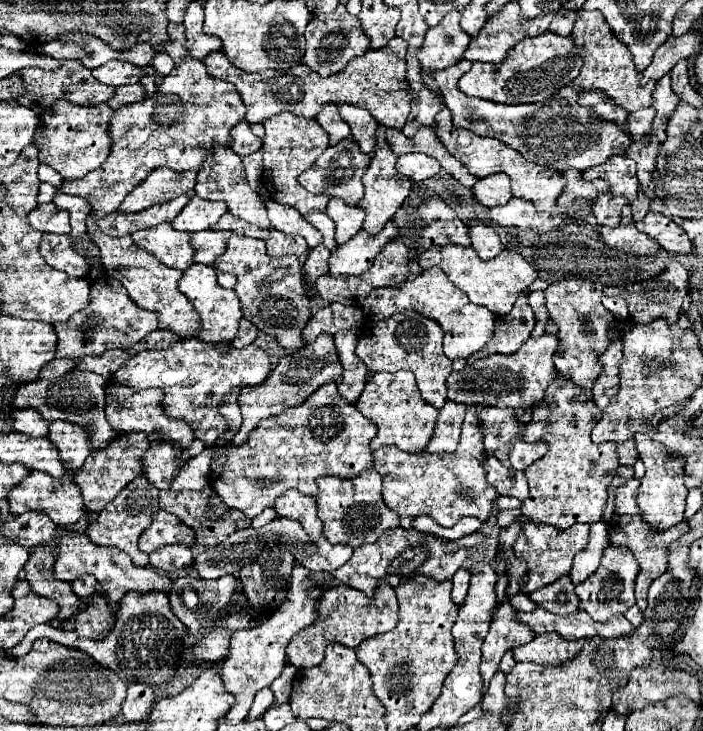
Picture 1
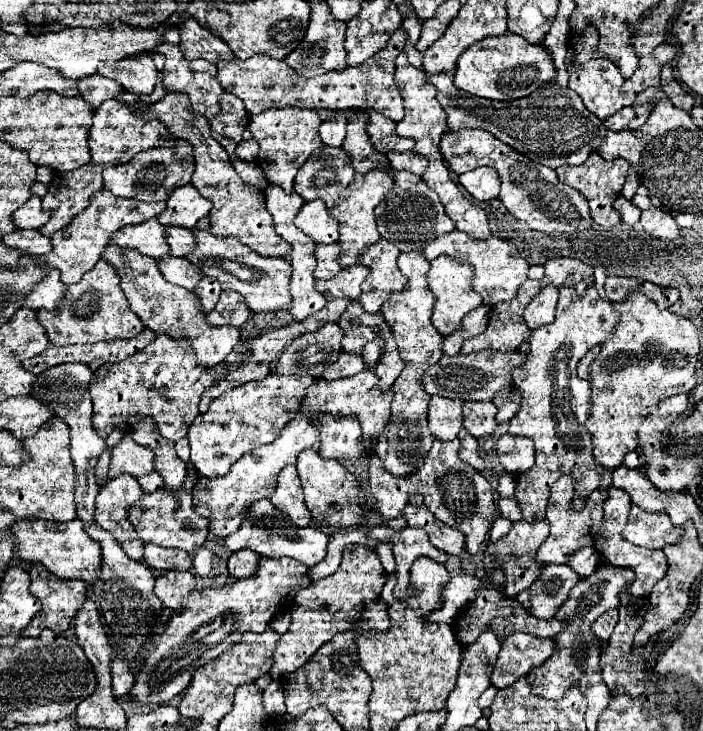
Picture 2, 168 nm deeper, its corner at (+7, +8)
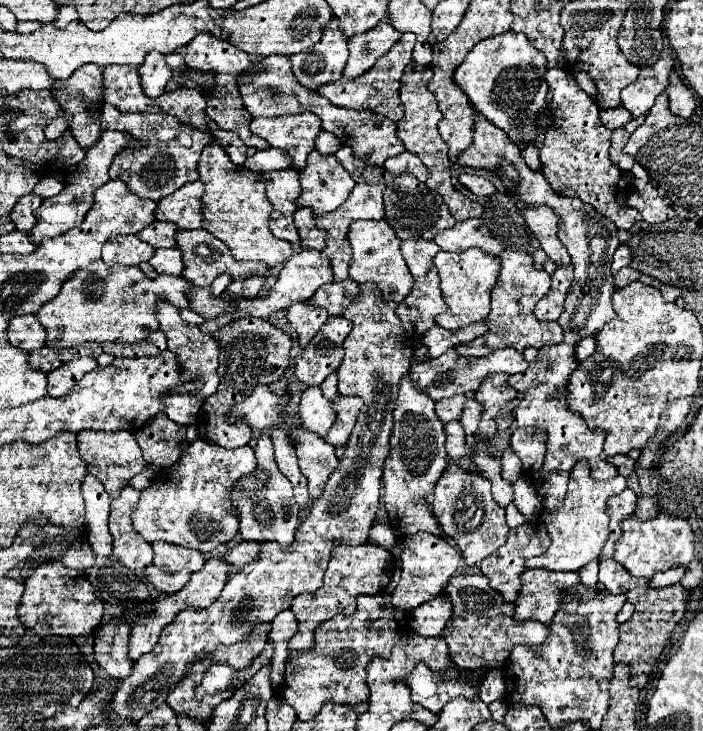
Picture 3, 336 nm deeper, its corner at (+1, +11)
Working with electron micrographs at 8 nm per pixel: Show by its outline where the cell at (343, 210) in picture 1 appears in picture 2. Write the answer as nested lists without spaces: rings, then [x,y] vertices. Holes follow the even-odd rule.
[[[308,201],[296,215],[294,225],[310,235],[314,243],[334,243],[338,239],[338,221],[328,215],[322,201]]]

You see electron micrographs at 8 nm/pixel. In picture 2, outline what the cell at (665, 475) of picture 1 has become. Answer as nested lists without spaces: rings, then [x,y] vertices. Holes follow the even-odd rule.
[[[632,505],[628,523],[622,531],[622,539],[648,549],[664,549],[666,545],[674,545],[678,539],[682,539],[682,535],[684,531],[680,527],[674,527],[666,513],[646,513],[636,505]]]

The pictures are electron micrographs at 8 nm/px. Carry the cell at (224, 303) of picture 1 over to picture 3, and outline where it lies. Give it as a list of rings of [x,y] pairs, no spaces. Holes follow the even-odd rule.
[[[158,248],[156,254],[150,258],[150,264],[156,268],[160,274],[174,274],[182,276],[184,272],[184,260],[182,252],[178,248]]]

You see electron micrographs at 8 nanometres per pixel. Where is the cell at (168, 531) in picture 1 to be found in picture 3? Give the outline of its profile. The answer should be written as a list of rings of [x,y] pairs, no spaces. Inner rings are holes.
[[[206,440],[192,442],[184,450],[184,456],[180,456],[180,464],[176,464],[176,468],[166,468],[164,472],[158,472],[152,486],[140,492],[140,500],[132,512],[134,530],[146,542],[164,540],[170,544],[200,550],[202,554],[210,554],[220,544],[230,542],[238,532],[238,518],[230,512],[230,502],[224,492],[234,484],[236,478],[252,472],[254,468],[256,468],[256,456],[254,456],[252,446],[240,446],[240,448],[228,450],[228,448],[222,448]]]

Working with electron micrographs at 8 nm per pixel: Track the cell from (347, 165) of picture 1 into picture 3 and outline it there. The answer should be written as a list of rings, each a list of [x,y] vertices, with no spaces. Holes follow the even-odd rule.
[[[310,152],[304,174],[300,174],[302,196],[298,206],[312,208],[316,214],[336,210],[352,190],[356,182],[348,170],[336,160],[334,154]]]

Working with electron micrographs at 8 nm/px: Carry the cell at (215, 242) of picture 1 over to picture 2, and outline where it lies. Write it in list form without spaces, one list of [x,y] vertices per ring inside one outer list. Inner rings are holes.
[[[168,227],[166,229],[166,243],[170,243],[170,255],[184,257],[190,251],[194,251],[196,239],[192,235],[192,229],[184,227]]]

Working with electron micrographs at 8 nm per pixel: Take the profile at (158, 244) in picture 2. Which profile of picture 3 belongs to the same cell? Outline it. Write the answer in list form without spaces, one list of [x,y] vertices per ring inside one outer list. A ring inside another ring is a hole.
[[[114,236],[102,248],[102,260],[106,264],[126,264],[138,266],[144,260],[150,260],[154,254],[154,246],[142,242],[138,236]]]

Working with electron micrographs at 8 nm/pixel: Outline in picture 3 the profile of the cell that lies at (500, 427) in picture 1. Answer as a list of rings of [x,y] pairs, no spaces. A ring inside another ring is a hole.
[[[468,398],[468,400],[466,400],[464,412],[462,412],[462,416],[460,416],[460,424],[464,426],[464,432],[466,432],[468,436],[472,436],[472,434],[478,432],[478,422],[480,422],[480,418],[482,418],[482,410],[484,410],[484,406],[482,406],[476,398]]]

